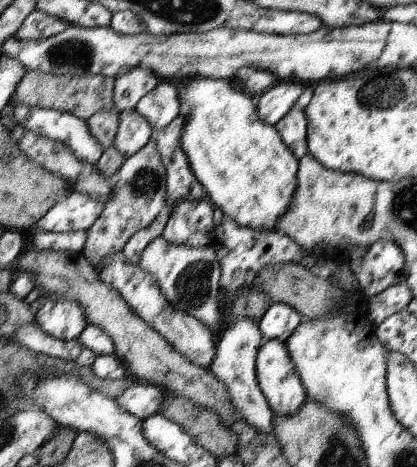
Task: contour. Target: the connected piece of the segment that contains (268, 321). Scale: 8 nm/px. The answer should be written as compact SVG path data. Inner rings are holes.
M271 303L257 325L264 341L278 339L284 343L301 321L301 314L289 304Z

